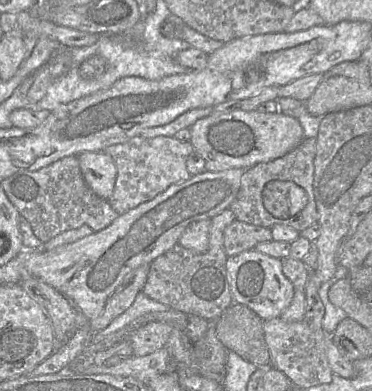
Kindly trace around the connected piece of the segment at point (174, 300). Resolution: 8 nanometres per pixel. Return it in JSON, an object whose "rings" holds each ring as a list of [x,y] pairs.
{"rings":[[[228,208],[211,219],[209,247],[204,253],[195,253],[178,243],[149,264],[149,272],[142,292],[149,298],[166,305],[169,309],[200,316],[211,322],[216,321],[233,303],[226,274],[227,255],[224,250],[224,230],[236,220]]]}

